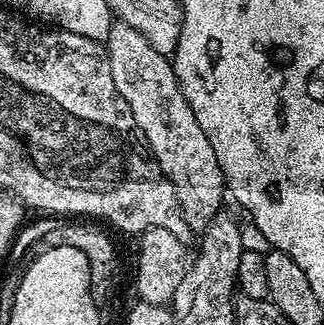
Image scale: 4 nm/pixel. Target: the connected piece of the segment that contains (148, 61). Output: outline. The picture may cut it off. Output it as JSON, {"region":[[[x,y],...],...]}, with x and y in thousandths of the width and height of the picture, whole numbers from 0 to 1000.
{"region":[[[364,65],[340,86],[340,108],[321,126],[327,175],[340,188],[346,212],[346,249],[358,249],[358,274],[383,311],[407,335],[414,388],[432,406],[435,425],[463,455],[469,480],[488,517],[512,535],[512,551],[543,582],[543,606],[556,618],[556,643],[568,655],[568,680],[586,695],[590,714],[623,717],[636,708],[660,665],[688,646],[685,588],[691,600],[691,554],[685,545],[685,511],[642,434],[630,422],[630,397],[617,397],[617,372],[593,348],[568,286],[556,274],[549,243],[537,231],[537,209],[515,172],[481,163],[457,126],[407,77]]]}

